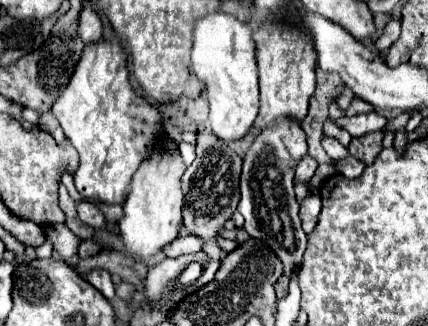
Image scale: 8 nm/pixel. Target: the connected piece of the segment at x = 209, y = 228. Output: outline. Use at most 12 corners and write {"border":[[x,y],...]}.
{"border":[[200,132],[182,176],[184,228],[222,260],[242,158]]}

